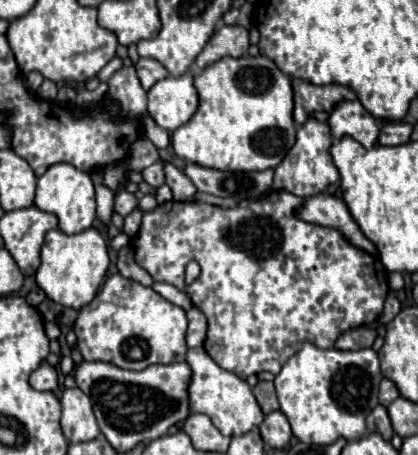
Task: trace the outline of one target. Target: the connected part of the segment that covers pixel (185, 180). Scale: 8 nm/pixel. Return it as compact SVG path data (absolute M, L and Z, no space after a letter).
M166 164L166 184L172 190L174 200L192 200L196 196L196 186L192 184L192 180L178 168L174 168L172 164Z

